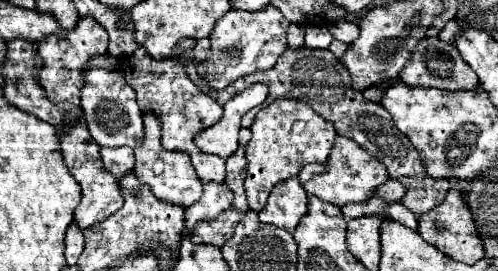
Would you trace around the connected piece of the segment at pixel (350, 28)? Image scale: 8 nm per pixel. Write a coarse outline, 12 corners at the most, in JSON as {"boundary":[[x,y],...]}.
{"boundary":[[344,21],[330,25],[334,39],[354,43],[360,35],[358,25]]}

